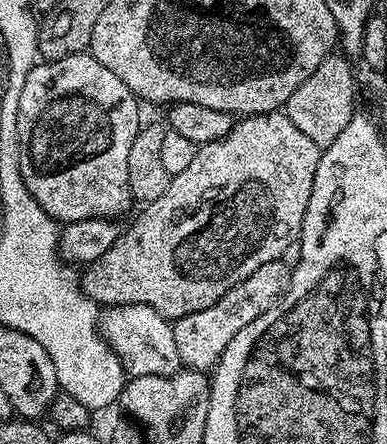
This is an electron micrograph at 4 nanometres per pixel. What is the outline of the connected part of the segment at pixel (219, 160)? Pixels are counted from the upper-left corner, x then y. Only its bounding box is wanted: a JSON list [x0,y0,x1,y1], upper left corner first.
[80,112,322,319]

